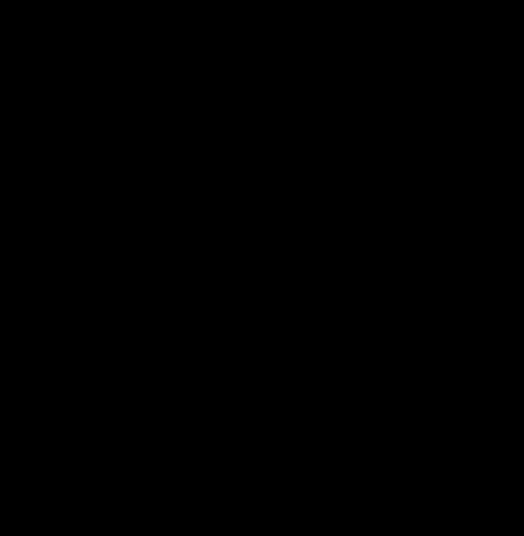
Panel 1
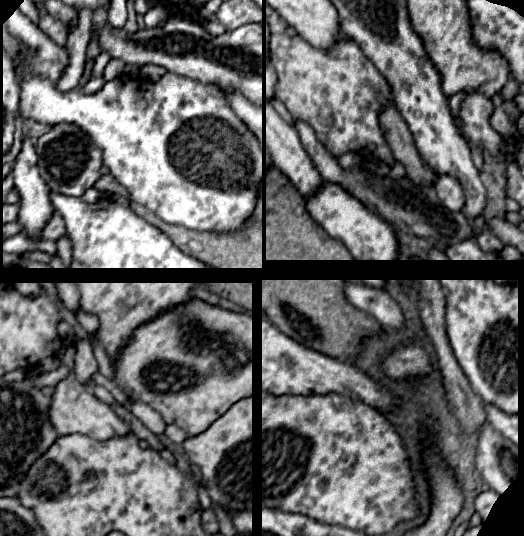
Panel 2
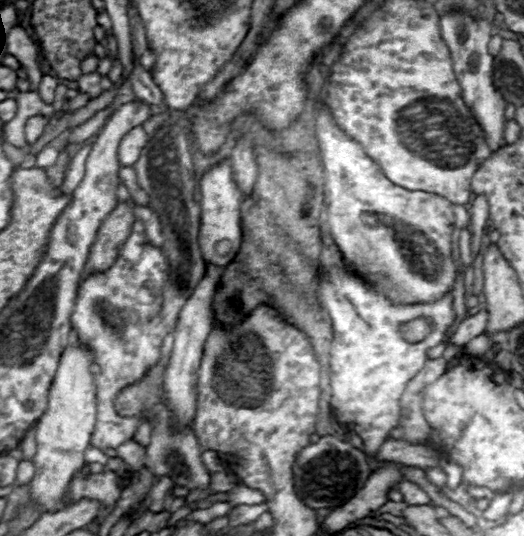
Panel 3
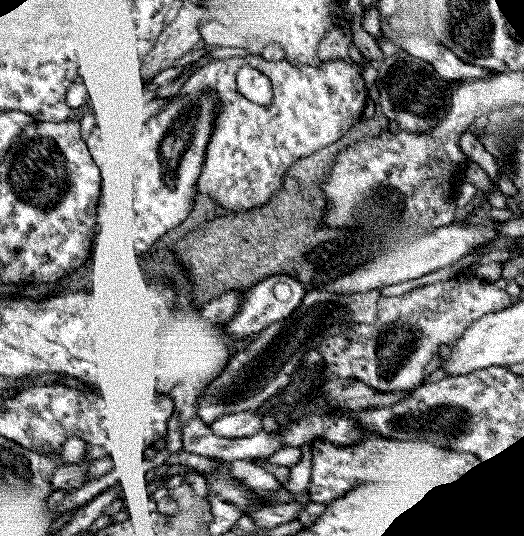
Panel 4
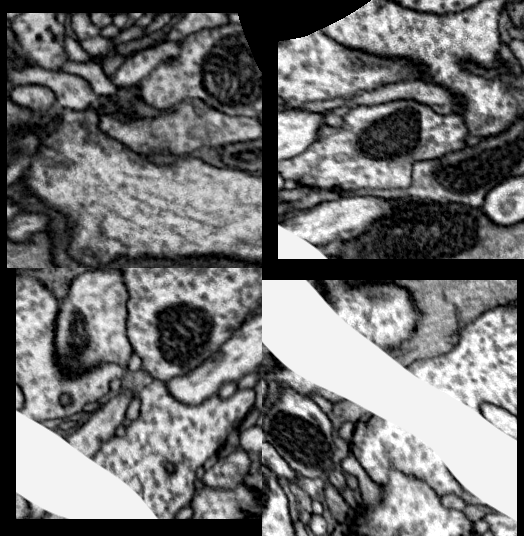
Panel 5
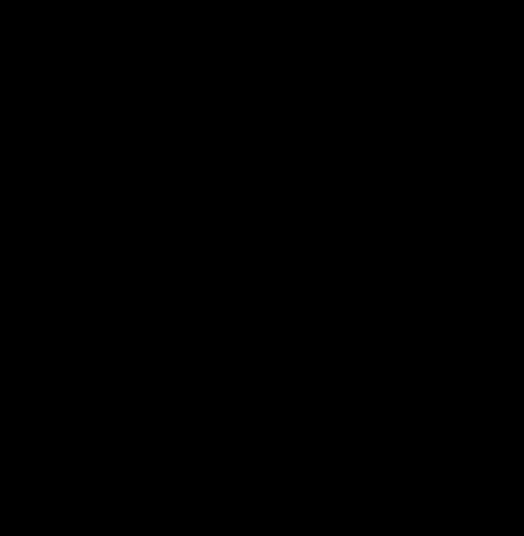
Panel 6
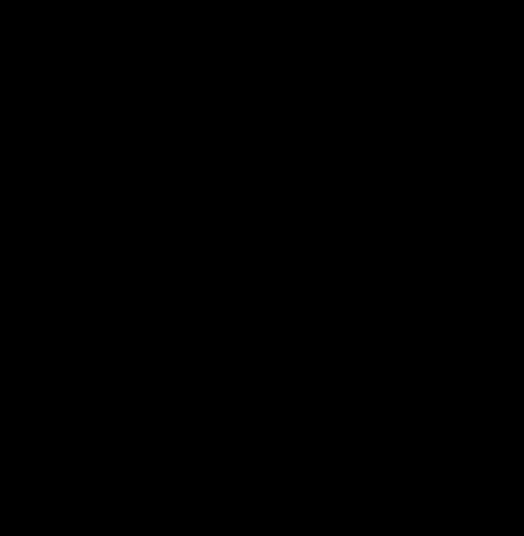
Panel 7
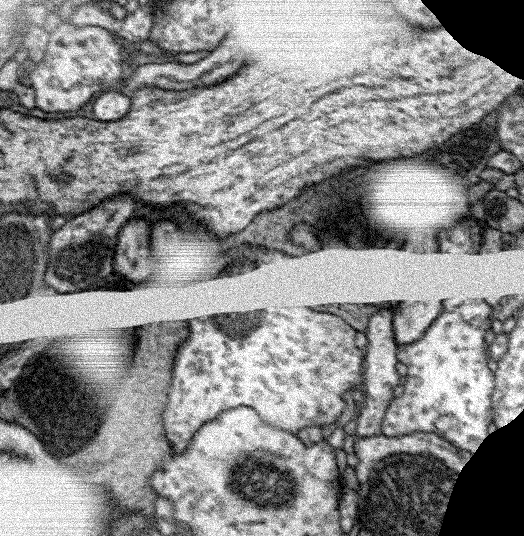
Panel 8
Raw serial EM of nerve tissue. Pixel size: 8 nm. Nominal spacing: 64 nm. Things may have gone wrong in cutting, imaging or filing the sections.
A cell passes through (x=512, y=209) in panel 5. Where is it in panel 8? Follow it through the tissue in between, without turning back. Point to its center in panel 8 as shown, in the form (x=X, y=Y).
(x=134, y=259)

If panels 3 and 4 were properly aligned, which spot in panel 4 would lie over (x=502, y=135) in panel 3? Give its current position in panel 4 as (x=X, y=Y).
(x=2, y=115)

